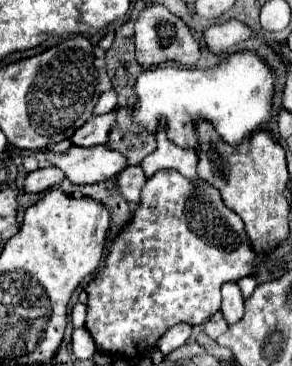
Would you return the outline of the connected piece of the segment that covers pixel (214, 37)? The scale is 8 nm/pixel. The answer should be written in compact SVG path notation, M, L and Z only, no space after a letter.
M228 21L222 25L214 25L204 31L206 43L214 53L224 53L224 47L234 47L236 43L248 39L252 31L240 21Z

